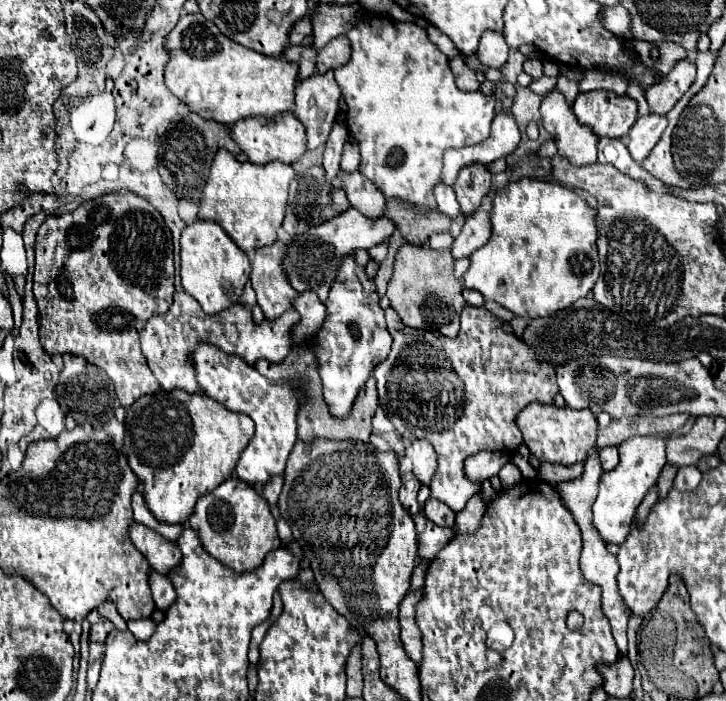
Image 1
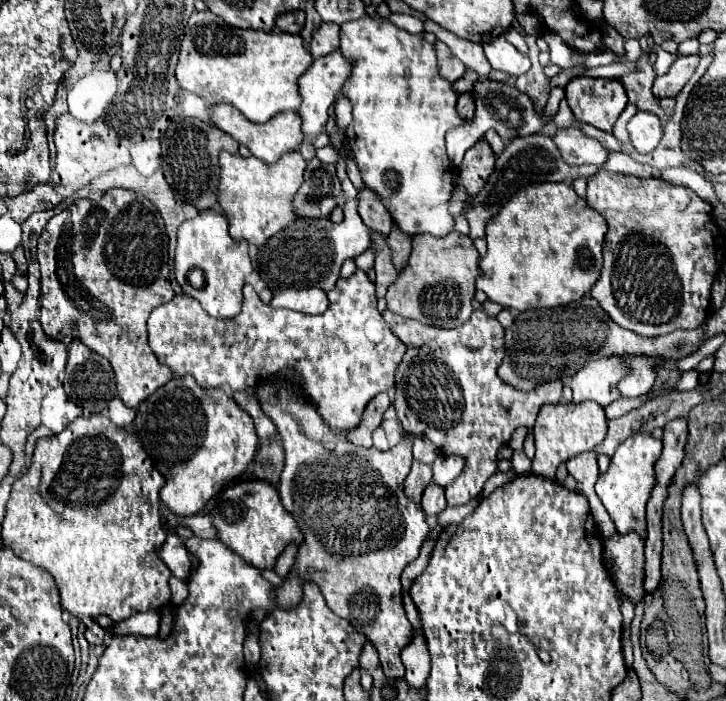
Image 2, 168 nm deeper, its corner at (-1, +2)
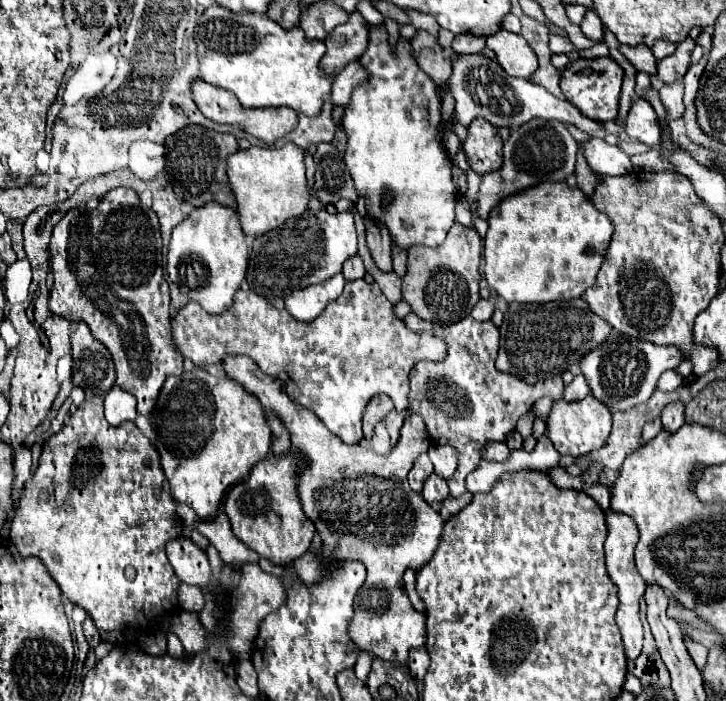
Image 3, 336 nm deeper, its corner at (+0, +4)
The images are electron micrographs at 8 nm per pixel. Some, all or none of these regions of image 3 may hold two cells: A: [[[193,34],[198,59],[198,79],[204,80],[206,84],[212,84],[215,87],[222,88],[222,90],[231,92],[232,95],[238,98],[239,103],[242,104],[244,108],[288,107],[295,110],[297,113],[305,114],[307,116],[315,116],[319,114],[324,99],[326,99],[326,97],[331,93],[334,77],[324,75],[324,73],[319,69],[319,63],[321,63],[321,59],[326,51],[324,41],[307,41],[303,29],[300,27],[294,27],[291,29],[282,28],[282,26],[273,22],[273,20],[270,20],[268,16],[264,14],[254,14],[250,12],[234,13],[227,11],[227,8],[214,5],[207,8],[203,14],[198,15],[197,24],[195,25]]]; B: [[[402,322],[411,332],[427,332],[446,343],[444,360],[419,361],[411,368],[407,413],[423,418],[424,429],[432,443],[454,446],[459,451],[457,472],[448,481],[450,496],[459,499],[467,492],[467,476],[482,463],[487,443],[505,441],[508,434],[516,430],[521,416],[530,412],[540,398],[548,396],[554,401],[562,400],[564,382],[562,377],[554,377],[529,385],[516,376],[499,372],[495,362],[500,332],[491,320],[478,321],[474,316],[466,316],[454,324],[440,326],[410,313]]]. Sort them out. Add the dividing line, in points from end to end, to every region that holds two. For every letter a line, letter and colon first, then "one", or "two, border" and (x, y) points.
A: one
B: one

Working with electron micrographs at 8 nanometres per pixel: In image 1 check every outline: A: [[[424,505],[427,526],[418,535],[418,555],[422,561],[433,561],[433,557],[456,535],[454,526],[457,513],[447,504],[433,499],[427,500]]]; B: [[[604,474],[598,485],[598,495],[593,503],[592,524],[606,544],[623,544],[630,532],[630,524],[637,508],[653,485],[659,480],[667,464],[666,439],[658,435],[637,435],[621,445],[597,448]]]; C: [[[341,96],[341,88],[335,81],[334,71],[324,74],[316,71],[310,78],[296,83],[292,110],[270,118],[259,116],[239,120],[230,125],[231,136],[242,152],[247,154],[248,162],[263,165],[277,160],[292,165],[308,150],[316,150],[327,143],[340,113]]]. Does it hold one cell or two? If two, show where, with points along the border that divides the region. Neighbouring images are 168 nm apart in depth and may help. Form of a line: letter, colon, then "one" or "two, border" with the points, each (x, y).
A: two, border (427, 519), (439, 526), (453, 529)
B: two, border (618, 445), (616, 464), (604, 472)
C: two, border (292, 110), (302, 124), (308, 149)

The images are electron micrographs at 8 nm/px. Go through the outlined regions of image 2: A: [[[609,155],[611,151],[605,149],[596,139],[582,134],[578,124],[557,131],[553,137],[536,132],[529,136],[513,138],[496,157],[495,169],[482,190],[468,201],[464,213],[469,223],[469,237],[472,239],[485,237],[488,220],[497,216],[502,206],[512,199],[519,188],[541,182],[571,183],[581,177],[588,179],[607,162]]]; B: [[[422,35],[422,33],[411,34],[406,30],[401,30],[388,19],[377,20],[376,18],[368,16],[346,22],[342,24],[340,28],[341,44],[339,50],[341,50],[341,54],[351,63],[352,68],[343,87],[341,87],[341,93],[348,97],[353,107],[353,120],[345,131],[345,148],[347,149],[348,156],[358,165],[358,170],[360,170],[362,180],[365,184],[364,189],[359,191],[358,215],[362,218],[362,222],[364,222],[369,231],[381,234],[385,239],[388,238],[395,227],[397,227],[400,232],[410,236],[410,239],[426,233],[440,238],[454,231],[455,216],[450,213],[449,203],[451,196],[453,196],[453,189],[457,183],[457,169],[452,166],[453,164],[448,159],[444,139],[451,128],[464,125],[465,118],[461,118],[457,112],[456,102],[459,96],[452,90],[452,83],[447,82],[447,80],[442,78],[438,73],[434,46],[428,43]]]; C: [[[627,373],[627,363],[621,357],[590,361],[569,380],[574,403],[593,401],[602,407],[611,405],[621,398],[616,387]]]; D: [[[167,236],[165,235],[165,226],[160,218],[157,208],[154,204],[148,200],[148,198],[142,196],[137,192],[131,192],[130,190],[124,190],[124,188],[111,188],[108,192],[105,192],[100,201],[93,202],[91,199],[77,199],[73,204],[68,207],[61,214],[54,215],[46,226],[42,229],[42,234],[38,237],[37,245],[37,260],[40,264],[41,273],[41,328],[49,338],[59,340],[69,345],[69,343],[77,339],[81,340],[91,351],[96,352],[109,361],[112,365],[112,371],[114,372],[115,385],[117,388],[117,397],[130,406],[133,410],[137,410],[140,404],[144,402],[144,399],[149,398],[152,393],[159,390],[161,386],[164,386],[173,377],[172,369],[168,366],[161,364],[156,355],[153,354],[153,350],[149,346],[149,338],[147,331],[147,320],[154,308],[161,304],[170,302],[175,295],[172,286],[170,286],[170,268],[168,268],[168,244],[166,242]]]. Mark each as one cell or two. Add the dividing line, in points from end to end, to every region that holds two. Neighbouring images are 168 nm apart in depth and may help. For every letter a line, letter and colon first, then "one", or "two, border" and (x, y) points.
A: two, border (553, 137), (560, 155), (569, 164), (590, 164), (599, 168)
B: two, border (365, 187), (371, 189), (376, 194), (391, 216), (395, 226)
C: one
D: one

